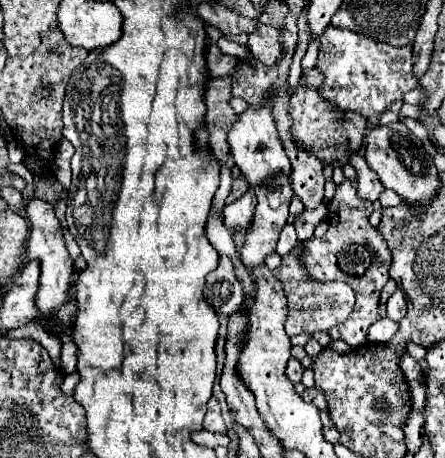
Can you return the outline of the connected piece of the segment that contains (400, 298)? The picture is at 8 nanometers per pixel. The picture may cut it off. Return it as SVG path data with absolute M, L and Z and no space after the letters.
M396 290L388 298L388 302L386 302L386 316L390 320L396 320L398 322L404 314L406 314L406 298L404 298L404 292L402 290Z

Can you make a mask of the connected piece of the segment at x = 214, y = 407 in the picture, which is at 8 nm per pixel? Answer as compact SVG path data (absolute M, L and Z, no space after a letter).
M212 396L208 400L208 412L206 412L206 418L204 418L204 430L214 430L214 432L224 432L228 434L228 428L224 424L224 418L222 418L222 410L220 410L220 402L216 396Z

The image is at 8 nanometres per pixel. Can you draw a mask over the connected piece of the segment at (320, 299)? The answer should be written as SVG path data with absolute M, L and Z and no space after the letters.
M302 244L296 246L296 250L292 250L290 254L282 256L282 264L274 270L274 276L282 282L284 294L288 298L288 318L286 318L288 336L296 336L302 332L326 332L342 324L354 308L352 288L348 288L344 282L326 282L326 284L312 282L300 262L300 256Z

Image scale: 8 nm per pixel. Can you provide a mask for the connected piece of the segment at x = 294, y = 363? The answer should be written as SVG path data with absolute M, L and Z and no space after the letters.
M290 358L290 360L288 360L288 366L286 366L286 372L288 372L288 378L290 378L294 384L300 382L300 378L302 378L302 364L300 364L300 360Z

